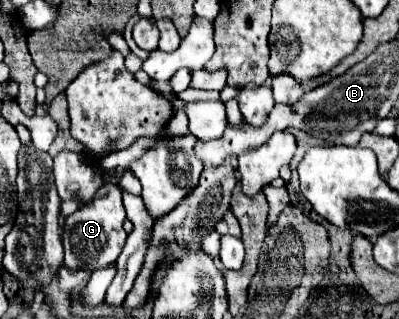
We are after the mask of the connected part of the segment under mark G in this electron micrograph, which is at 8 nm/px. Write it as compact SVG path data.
M102 185L96 191L96 197L92 197L92 205L82 205L78 211L66 217L62 243L64 243L64 267L68 269L100 269L108 267L116 261L116 257L124 249L126 231L122 229L122 223L126 219L124 205L122 205L122 193L118 185Z

